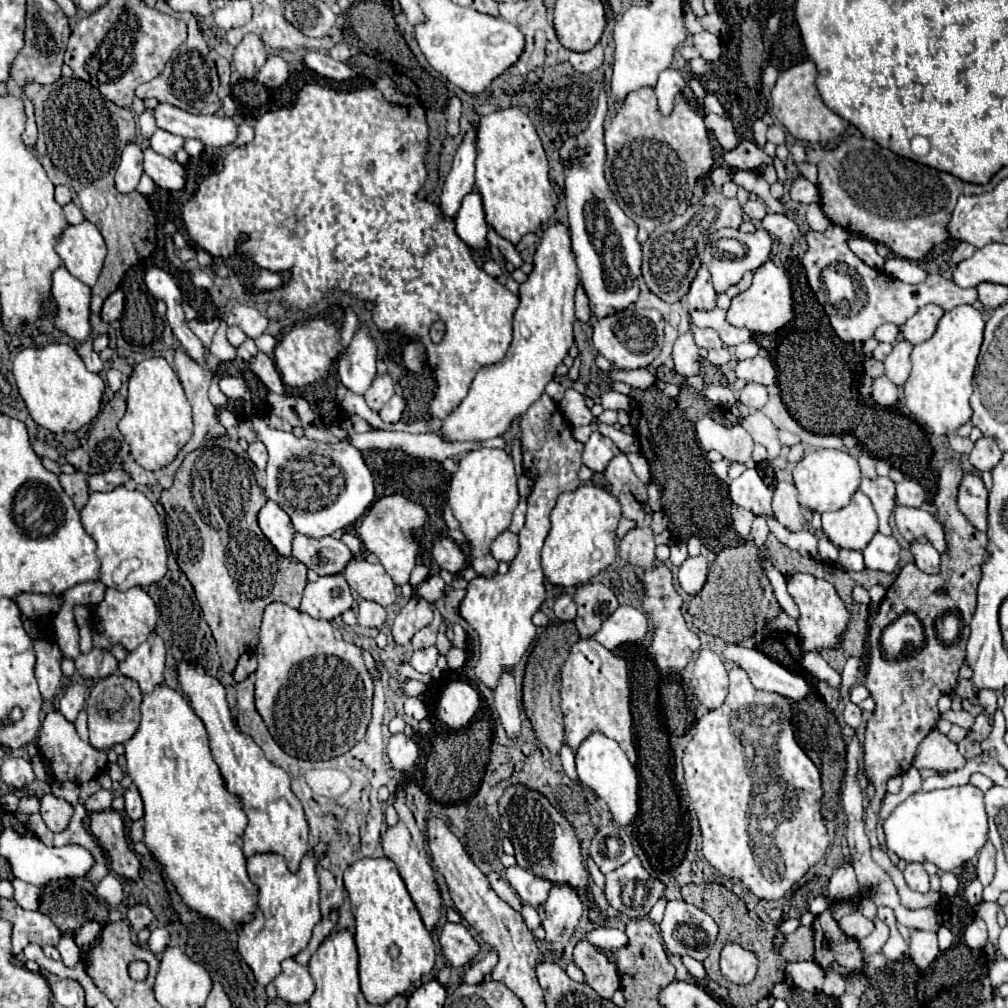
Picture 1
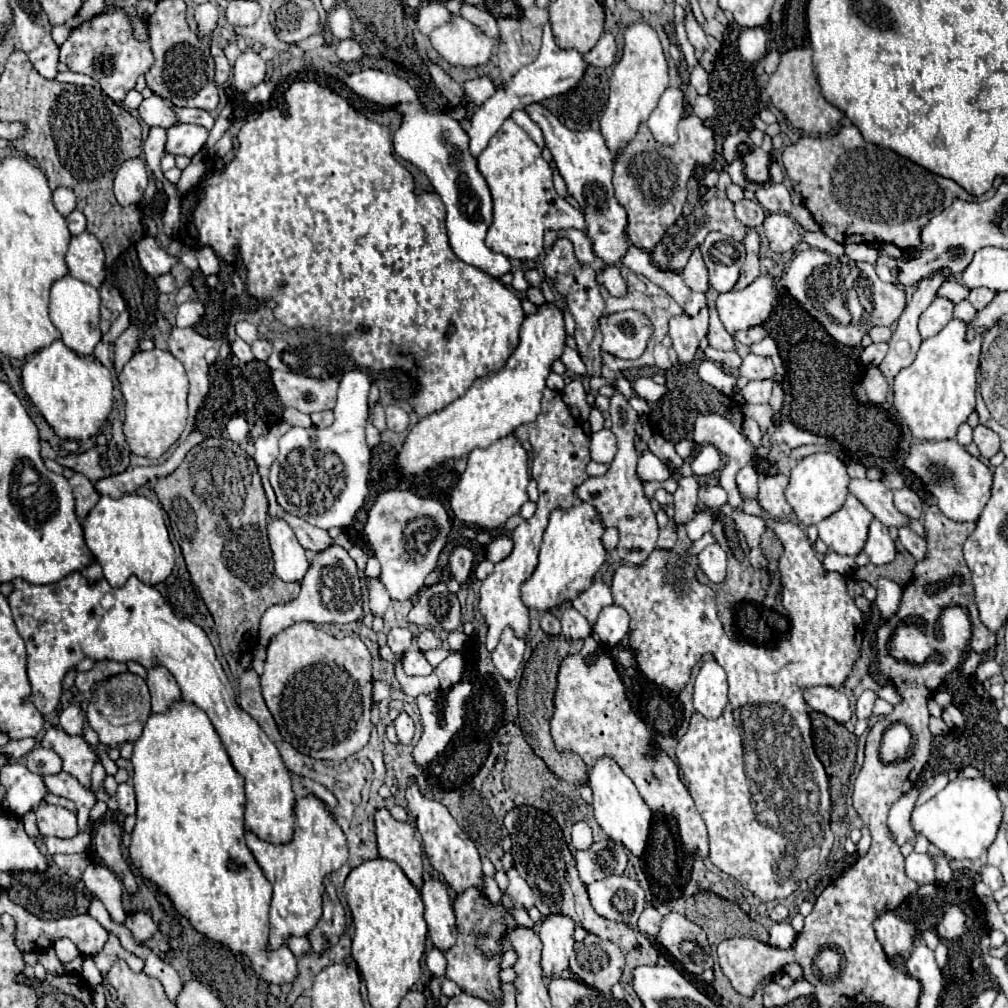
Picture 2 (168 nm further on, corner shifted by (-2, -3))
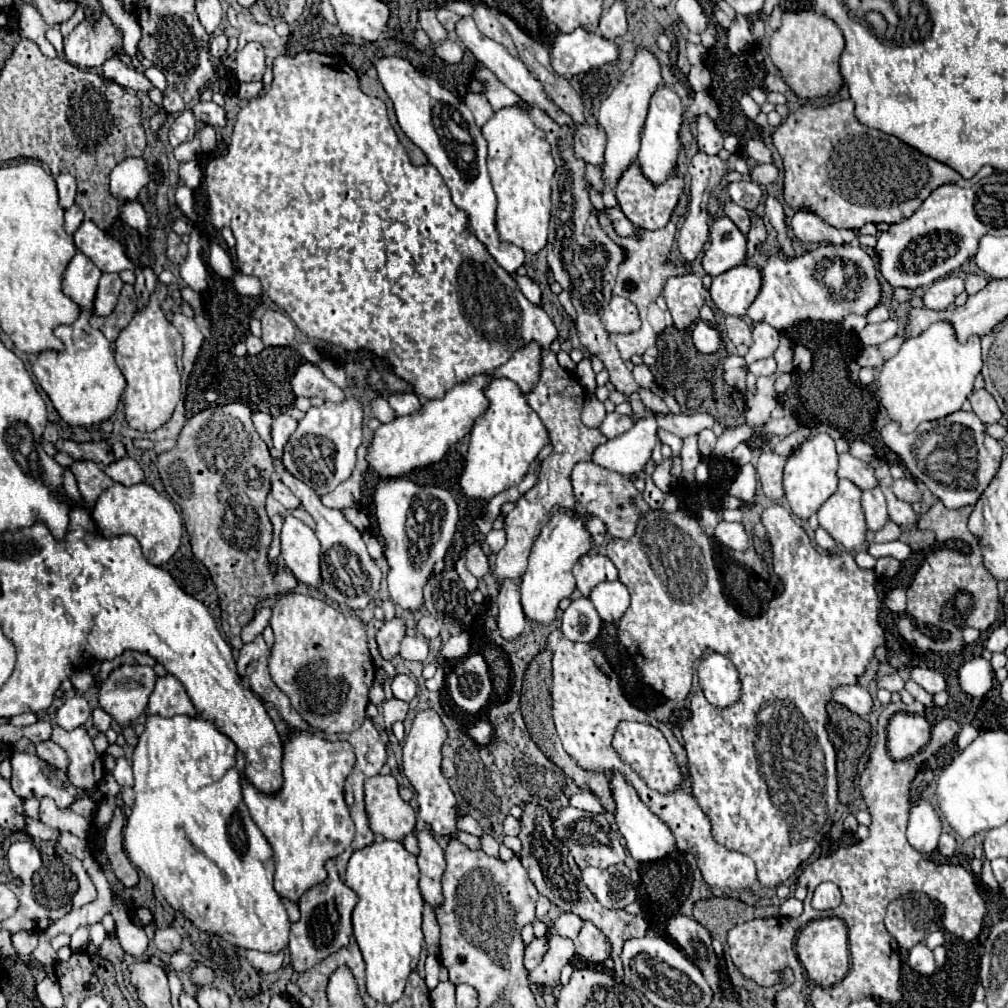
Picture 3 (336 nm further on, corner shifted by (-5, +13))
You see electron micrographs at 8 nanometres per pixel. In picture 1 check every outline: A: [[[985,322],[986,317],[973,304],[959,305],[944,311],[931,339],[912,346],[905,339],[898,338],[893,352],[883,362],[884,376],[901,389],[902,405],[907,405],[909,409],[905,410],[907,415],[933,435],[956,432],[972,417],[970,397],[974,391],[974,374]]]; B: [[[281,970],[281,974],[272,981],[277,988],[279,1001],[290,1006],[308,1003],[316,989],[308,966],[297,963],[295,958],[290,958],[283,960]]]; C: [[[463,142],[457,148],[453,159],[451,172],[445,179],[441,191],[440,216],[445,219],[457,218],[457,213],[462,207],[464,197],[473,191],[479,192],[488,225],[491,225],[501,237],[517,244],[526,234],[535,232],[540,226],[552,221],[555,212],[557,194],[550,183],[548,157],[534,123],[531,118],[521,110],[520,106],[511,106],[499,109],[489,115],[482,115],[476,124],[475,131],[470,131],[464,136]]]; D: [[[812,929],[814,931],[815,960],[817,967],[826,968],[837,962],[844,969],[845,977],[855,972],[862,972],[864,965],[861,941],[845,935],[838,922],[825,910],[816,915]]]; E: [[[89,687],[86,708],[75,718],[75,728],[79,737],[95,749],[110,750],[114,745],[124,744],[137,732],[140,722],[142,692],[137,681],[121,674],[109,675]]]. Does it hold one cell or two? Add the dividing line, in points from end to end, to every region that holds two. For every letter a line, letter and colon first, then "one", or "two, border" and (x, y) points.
A: two, border (913, 346), (909, 354), (911, 370), (908, 379), (901, 389)
B: one
C: two, border (475, 131), (473, 138), (476, 152), (473, 184), (475, 190)
D: one
E: two, border (85, 709), (87, 714), (88, 741)

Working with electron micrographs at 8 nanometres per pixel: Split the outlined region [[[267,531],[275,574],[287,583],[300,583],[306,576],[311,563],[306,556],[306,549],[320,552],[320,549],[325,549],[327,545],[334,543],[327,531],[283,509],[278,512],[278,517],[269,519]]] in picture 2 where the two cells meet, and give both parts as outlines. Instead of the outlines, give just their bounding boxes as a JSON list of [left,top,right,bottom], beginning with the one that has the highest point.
[[278,509,334,552],[267,517,311,582]]

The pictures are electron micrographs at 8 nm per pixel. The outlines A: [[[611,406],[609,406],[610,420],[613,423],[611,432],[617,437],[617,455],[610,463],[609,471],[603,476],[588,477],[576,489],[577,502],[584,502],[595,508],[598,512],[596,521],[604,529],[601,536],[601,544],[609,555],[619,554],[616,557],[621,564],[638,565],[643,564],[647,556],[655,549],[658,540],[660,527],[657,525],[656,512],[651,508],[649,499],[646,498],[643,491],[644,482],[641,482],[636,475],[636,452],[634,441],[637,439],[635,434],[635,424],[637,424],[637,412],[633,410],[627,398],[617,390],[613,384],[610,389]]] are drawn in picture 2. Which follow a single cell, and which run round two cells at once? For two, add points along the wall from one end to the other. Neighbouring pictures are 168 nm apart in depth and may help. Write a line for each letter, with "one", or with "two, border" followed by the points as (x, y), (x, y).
A: two, border (604, 529), (606, 527), (613, 527), (618, 535), (614, 552)

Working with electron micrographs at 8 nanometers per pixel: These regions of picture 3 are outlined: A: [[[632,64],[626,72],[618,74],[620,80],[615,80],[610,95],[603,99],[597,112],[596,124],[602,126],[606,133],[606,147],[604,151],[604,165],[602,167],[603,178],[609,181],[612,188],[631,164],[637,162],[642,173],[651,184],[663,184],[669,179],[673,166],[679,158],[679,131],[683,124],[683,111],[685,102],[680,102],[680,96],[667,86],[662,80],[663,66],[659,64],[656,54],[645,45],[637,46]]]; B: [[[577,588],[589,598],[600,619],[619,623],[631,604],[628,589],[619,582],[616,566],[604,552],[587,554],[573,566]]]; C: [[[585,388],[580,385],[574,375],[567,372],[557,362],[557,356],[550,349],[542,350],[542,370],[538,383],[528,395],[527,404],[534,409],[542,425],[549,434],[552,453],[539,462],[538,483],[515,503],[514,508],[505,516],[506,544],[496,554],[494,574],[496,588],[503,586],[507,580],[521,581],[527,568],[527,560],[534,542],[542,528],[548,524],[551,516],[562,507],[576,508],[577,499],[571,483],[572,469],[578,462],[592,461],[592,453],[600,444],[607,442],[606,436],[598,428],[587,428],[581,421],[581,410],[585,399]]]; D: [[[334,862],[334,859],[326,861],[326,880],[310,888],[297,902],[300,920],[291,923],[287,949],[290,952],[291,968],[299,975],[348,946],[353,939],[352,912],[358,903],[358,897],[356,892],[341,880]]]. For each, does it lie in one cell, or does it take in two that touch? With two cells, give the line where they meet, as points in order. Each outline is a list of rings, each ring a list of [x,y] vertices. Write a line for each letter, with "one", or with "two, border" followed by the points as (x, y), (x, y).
A: two, border (664, 83), (650, 96), (647, 114), (640, 133), (637, 161)
B: two, border (618, 580), (613, 579), (598, 583), (589, 593), (589, 597)
C: one
D: one

